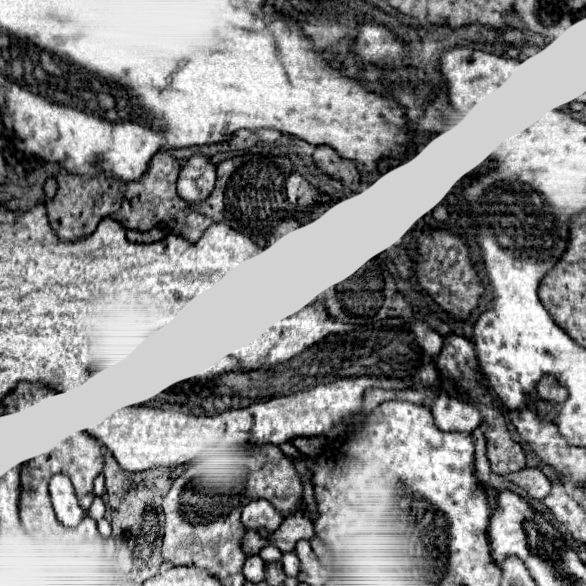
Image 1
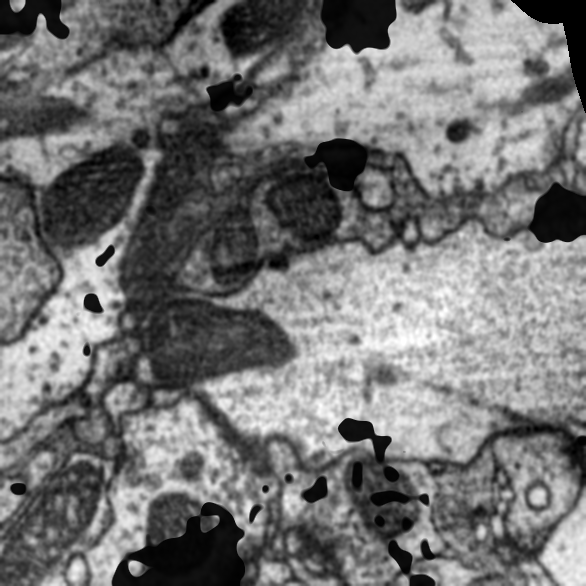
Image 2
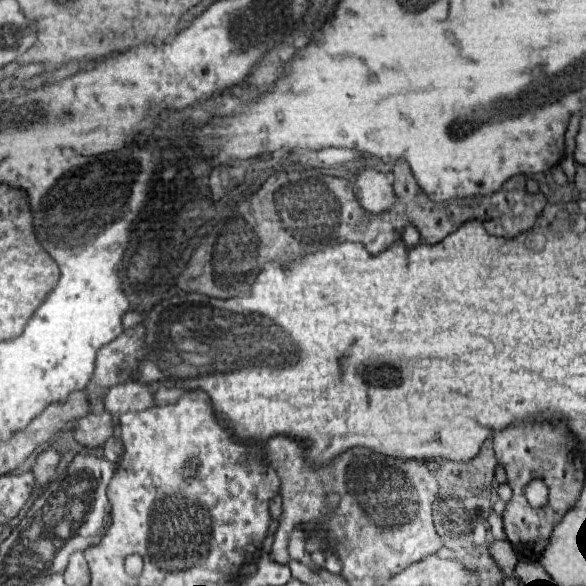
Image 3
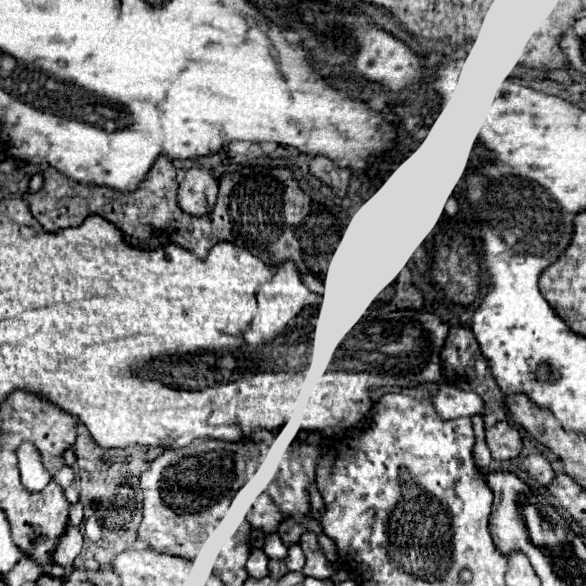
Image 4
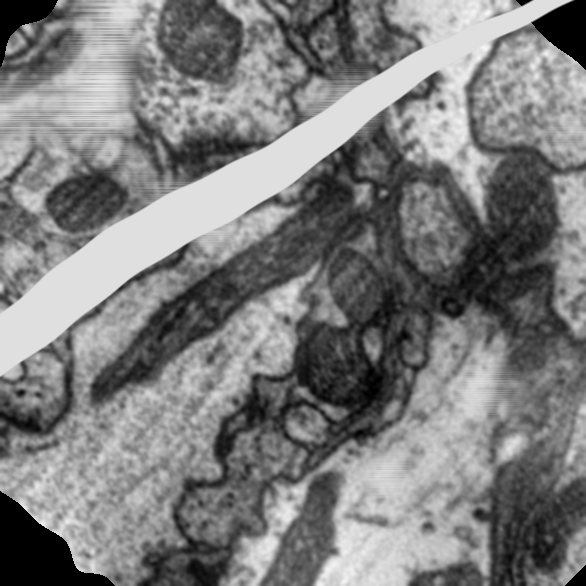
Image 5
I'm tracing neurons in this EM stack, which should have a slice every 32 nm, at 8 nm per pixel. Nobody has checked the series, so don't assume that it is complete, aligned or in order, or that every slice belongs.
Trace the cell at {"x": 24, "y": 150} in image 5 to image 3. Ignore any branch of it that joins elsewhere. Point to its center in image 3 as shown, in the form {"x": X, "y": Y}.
{"x": 432, "y": 580}

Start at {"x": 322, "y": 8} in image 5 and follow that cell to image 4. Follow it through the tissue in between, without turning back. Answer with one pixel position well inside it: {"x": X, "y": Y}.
{"x": 539, "y": 468}

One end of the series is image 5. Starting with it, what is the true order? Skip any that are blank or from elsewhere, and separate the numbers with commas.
5, 1, 4, 3, 2

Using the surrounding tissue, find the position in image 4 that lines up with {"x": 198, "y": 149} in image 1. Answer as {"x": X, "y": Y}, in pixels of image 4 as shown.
{"x": 197, "y": 164}

